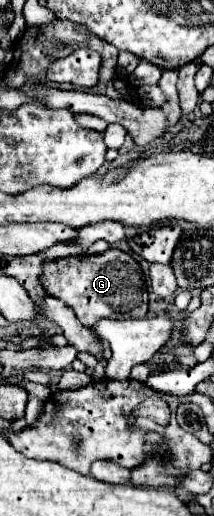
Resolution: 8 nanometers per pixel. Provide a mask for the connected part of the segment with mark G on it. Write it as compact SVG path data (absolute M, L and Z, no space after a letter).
M109 249L103 255L49 261L43 265L43 287L47 293L65 301L75 311L81 325L89 329L93 329L99 319L141 319L149 305L141 265L119 249Z

